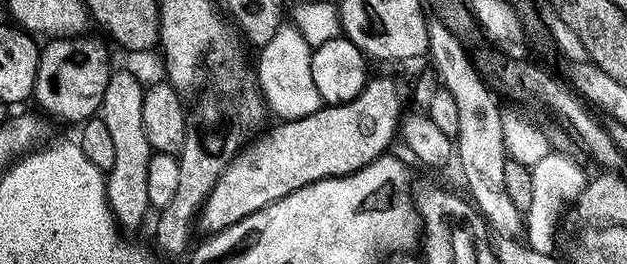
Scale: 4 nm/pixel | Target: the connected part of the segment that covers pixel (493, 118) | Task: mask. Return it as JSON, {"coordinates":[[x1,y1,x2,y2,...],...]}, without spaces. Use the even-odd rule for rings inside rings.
{"coordinates":[[431,19,427,26,428,53,431,69,439,76,441,87,450,92,458,109,458,128,456,137,456,158,462,168,462,174,468,186,467,193,477,210,483,215,489,229,498,236,511,236,520,238,525,235,526,222,521,210,515,207,506,192,505,164,508,161,503,132,503,109,498,108,498,102,493,92,488,88,486,81,477,68,475,61,471,60,459,38,450,30,452,29,443,19]]}

